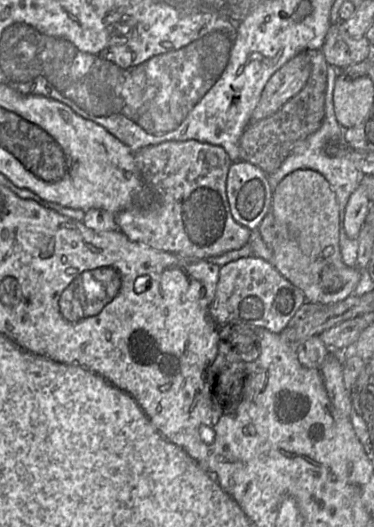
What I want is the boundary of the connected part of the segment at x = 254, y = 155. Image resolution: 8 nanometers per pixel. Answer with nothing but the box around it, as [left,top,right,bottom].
[239,50,328,174]

